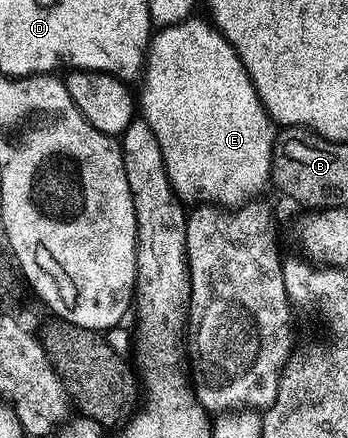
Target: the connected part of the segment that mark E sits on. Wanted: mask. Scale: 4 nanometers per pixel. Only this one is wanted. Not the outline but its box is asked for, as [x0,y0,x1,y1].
[140,16,276,208]

